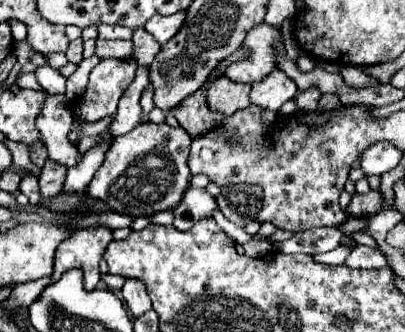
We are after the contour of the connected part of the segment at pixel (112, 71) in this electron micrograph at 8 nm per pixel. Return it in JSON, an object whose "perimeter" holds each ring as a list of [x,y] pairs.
{"perimeter":[[[105,58],[91,70],[87,90],[83,92],[83,96],[79,96],[75,102],[71,100],[71,104],[69,104],[71,114],[73,114],[73,126],[71,126],[69,134],[67,134],[67,138],[69,138],[71,144],[77,146],[77,142],[79,142],[79,126],[81,126],[81,122],[97,122],[97,120],[103,120],[103,118],[109,118],[111,114],[115,114],[121,94],[127,90],[127,86],[135,78],[135,68],[137,68],[137,62],[133,58],[129,58],[129,60]]]}

